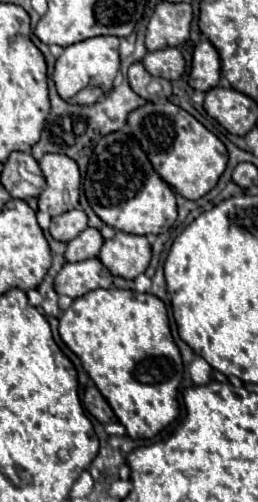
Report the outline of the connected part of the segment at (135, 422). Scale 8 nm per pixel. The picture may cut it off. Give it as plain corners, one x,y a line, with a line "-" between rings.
98,288
72,302
72,306
60,316
60,336
66,346
82,360
84,370
96,382
114,414
126,428
126,434
134,440
152,438
164,430
180,414
178,386
184,378
184,366
180,350
172,340
168,314
164,302
154,294
138,294
122,288

